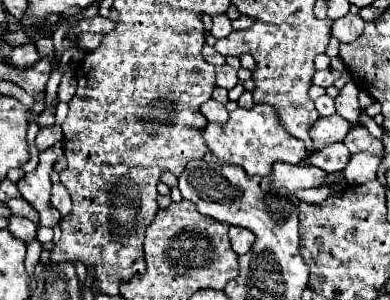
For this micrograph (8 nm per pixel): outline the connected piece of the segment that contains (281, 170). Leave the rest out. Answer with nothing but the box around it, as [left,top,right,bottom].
[270,162,326,192]

